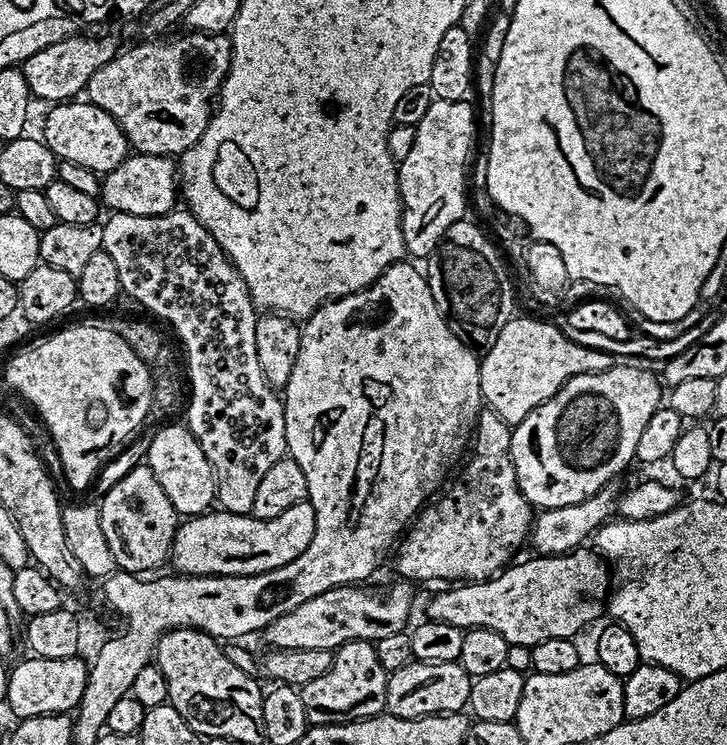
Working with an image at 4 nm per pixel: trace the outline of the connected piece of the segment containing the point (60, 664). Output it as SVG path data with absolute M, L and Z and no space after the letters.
M29 655L21 664L12 664L8 674L8 699L6 707L20 720L35 716L68 714L79 709L80 699L86 690L89 665L80 658L42 658Z

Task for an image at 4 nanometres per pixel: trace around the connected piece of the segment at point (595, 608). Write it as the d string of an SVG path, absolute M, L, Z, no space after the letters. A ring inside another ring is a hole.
M581 546L571 552L562 552L559 556L533 555L533 560L524 560L521 564L513 563L487 580L475 582L460 582L448 586L445 592L440 592L428 604L429 621L438 624L449 624L461 630L470 628L485 628L494 630L494 634L502 634L510 646L521 644L524 650L531 649L538 642L546 642L546 638L572 638L587 626L591 620L596 620L606 608L610 596L608 588L609 565L595 551Z

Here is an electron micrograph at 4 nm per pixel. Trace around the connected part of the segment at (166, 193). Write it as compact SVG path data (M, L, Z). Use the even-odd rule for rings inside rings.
M130 154L101 181L101 203L112 212L139 216L161 216L173 211L172 199L178 196L178 164L173 157L158 154Z

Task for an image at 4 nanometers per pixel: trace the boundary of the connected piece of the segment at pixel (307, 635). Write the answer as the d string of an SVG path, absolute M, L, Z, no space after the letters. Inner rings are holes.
M396 582L389 592L379 596L367 592L364 586L331 588L310 602L302 602L294 610L282 614L262 630L262 637L269 649L289 648L290 650L335 650L351 640L377 641L390 638L390 634L405 631L404 623L412 612L412 588L408 582Z

